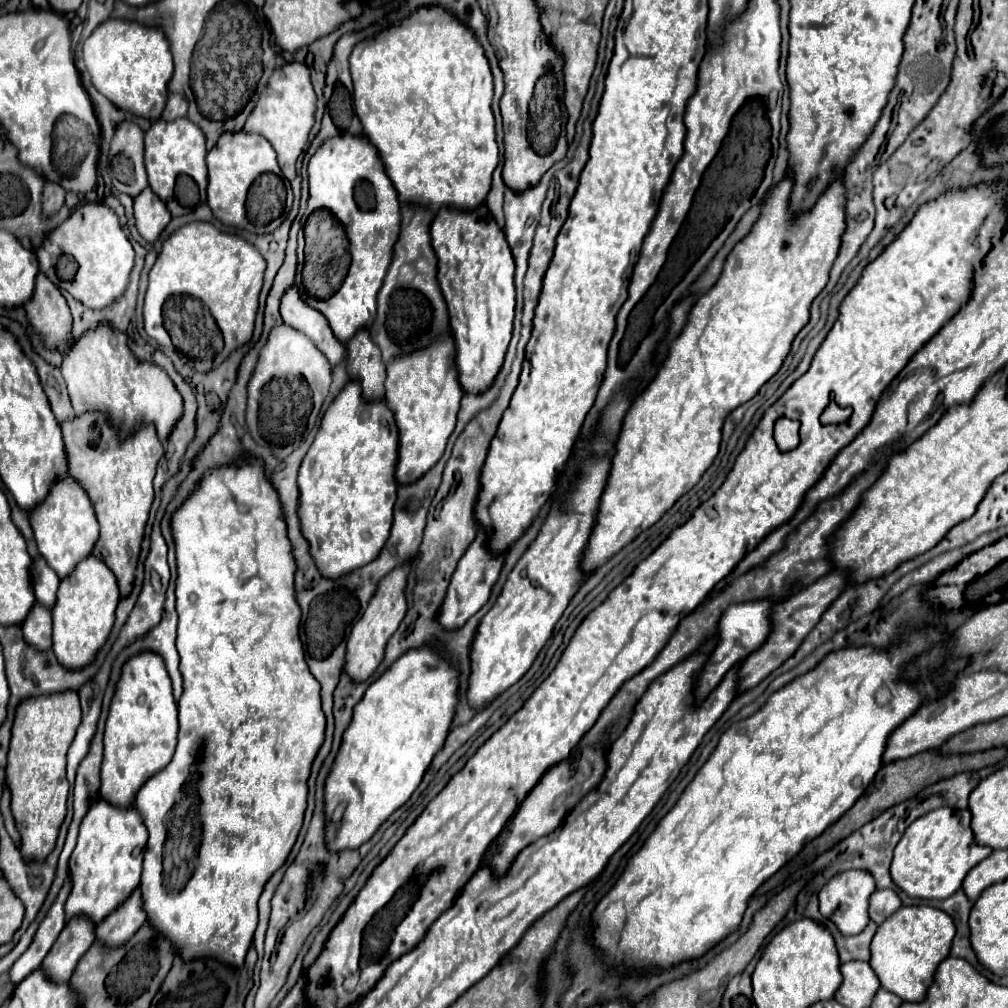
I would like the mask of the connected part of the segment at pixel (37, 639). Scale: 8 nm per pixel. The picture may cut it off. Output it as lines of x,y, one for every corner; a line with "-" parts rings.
40,601
34,603
32,611
28,613
28,619
22,623
24,639
34,645
40,651
46,651
52,647
52,617
50,609
42,605

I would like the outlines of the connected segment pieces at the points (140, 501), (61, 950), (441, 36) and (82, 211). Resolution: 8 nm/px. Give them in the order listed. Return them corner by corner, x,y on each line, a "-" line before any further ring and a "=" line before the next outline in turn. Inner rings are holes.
94,409
60,423
60,429
68,459
68,471
90,495
100,523
100,537
92,553
112,569
124,597
132,589
140,543
144,537
150,505
154,501
152,479
156,475
156,463
164,455
164,447
152,425
142,425
134,435
120,439
116,425
102,411
-
124,471
130,473
130,481
126,481
126,485
=
72,919
72,923
66,923
60,937
44,959
44,971
50,975
52,981
62,983
72,977
76,963
96,939
94,929
96,927
92,927
88,919
=
440,5
420,7
372,39
356,43
350,55
350,71
356,115
364,127
364,135
380,151
400,201
428,205
434,213
440,207
476,209
484,203
490,191
492,171
498,165
490,107
494,91
488,57
468,25
=
104,203
76,205
72,209
70,217
64,223
60,223
60,227
56,227
56,231
52,231
52,235
48,235
48,239
44,241
44,247
40,247
40,251
36,251
36,255
40,261
40,269
58,287
66,289
80,303
84,303
86,307
94,307
94,309
110,305
114,299
118,299
124,293
130,271
134,267
134,249
132,249
126,233
120,227
120,219
-
60,251
66,255
72,255
78,263
78,271
70,283
62,283
54,273

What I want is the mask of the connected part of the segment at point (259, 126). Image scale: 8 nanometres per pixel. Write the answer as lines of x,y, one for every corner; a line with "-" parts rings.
284,63
274,69
264,95
260,95
260,103
252,109
252,115
246,119
244,129
264,135
274,151
278,153
278,165
286,179
294,179
296,175
296,159
304,151
308,143
308,133
314,125
316,111
316,95
310,83
310,71
304,63

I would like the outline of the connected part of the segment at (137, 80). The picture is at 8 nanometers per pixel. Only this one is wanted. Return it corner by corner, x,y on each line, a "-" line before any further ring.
108,19
100,23
84,41
82,59
94,87
116,107
134,115
142,115
150,121
160,119
168,97
168,81
174,71
164,31
158,27
144,27
136,21

